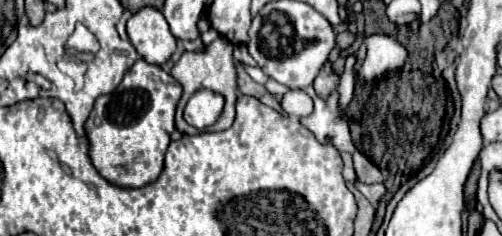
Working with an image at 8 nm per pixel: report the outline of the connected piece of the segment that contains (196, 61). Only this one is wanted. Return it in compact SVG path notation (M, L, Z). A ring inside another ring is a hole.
M216 38L208 48L204 48L202 52L184 52L182 58L174 64L172 72L170 72L184 88L184 94L182 94L182 100L176 108L176 128L182 132L182 134L198 134L202 130L194 128L194 126L188 126L188 122L184 120L182 112L184 112L184 106L188 102L188 98L196 92L196 90L212 90L216 94L222 94L224 96L224 110L220 114L220 120L216 124L212 124L210 128L204 128L204 132L216 132L216 130L226 130L232 126L234 122L234 102L236 102L236 68L234 68L234 58L232 58L232 44L228 44L228 40L224 38Z

